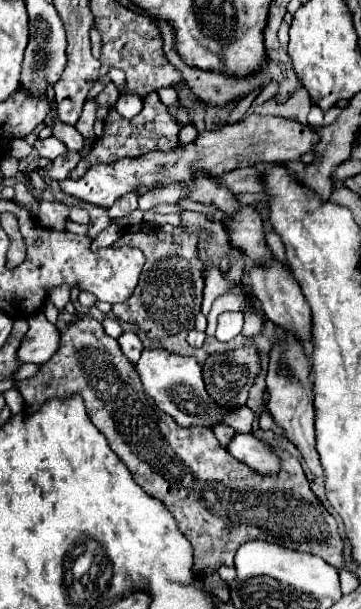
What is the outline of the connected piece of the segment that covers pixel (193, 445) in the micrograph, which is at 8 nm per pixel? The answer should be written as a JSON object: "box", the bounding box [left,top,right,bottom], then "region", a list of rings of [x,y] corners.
{"box":[20,317,344,579],"region":[[[80,317],[78,323],[70,325],[60,333],[60,349],[50,357],[48,363],[42,365],[40,373],[20,381],[20,393],[24,397],[24,413],[34,413],[44,405],[46,399],[58,397],[64,399],[72,393],[82,395],[86,411],[92,423],[106,435],[114,453],[122,459],[122,463],[130,469],[134,481],[152,497],[162,501],[166,509],[178,521],[178,529],[190,541],[194,549],[194,565],[192,571],[198,579],[208,577],[218,567],[234,567],[236,549],[246,541],[268,541],[282,545],[290,551],[302,551],[310,555],[322,557],[326,563],[336,569],[344,567],[344,541],[338,535],[336,519],[326,511],[326,507],[312,493],[308,479],[302,471],[298,459],[294,459],[288,451],[276,449],[282,455],[282,471],[278,475],[260,477],[250,471],[244,463],[236,461],[226,449],[218,447],[218,441],[208,427],[180,427],[166,415],[154,407],[154,399],[150,399],[134,371],[134,365],[124,357],[116,339],[104,333],[104,327],[92,317]]]}

